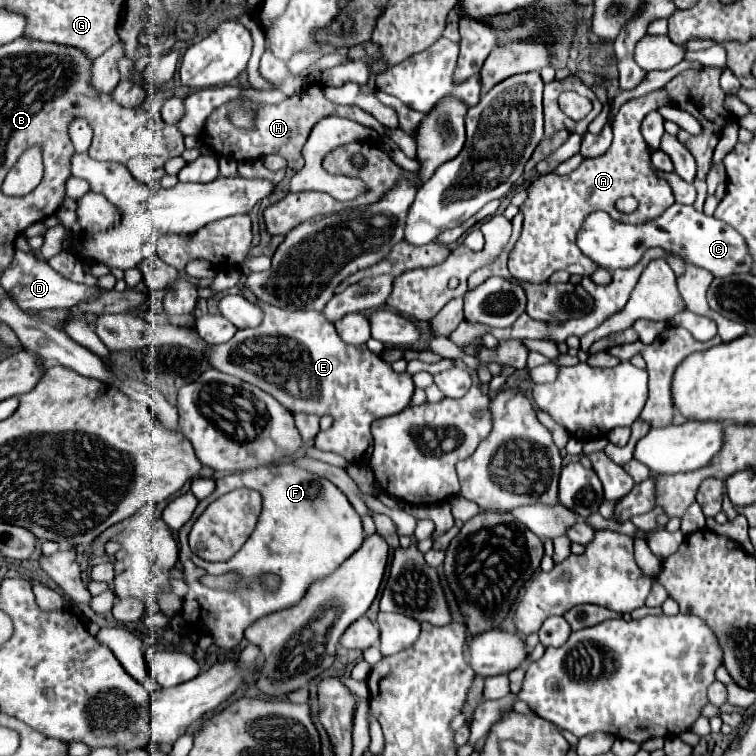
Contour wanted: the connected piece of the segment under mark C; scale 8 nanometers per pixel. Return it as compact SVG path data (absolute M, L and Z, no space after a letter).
M673 204L659 218L643 224L623 224L605 212L589 214L577 232L577 246L585 256L589 256L599 268L607 272L635 266L643 258L645 250L655 246L679 254L691 266L703 266L703 270L709 270L715 278L749 272L753 266L741 234L737 234L729 224L683 204Z

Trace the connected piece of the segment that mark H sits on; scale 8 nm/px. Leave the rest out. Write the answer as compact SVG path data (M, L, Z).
M313 82L305 88L305 92L295 94L285 98L283 102L275 104L275 106L263 106L259 112L259 118L255 122L253 130L241 130L241 128L233 128L233 124L227 120L227 108L217 108L205 122L205 144L209 148L215 150L215 154L219 156L227 156L233 160L259 160L263 156L269 154L279 154L283 156L287 162L295 162L301 158L301 150L305 146L305 140L311 132L311 128L325 116L341 116L341 118L349 118L353 122L359 122L363 126L375 128L379 134L387 134L391 136L391 140L405 152L407 158L417 158L417 144L413 142L413 138L409 138L403 130L389 130L385 126L381 126L373 116L369 116L367 112L363 112L357 106L339 106L333 104L325 98L323 94L323 84L321 82Z

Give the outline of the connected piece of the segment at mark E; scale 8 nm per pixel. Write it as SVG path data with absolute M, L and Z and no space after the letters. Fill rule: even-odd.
M261 300L255 302L263 312L263 322L255 328L237 330L237 334L207 354L213 368L243 378L253 386L261 386L267 394L279 400L289 412L305 412L305 414L329 414L333 416L333 426L327 432L321 432L315 440L319 450L331 450L345 456L349 462L363 464L371 456L371 432L369 426L377 418L385 418L401 412L409 406L411 394L415 390L413 380L407 372L397 374L391 370L381 356L373 354L365 344L349 346L335 332L333 322L329 322L317 310L281 310L277 306L269 306Z

